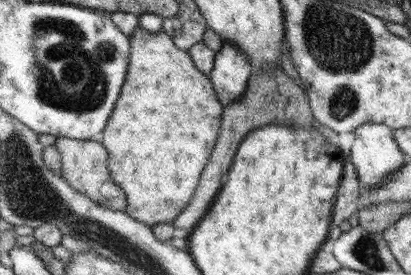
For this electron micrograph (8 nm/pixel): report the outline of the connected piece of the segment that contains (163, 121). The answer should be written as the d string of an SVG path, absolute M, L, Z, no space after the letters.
M138 25L129 37L131 52L127 81L108 119L102 144L110 155L111 176L127 195L124 212L151 226L154 223L172 223L194 198L200 174L221 131L220 114L225 108L222 108L222 102L210 84L211 78L195 65L190 52L177 46L168 33L151 33Z

